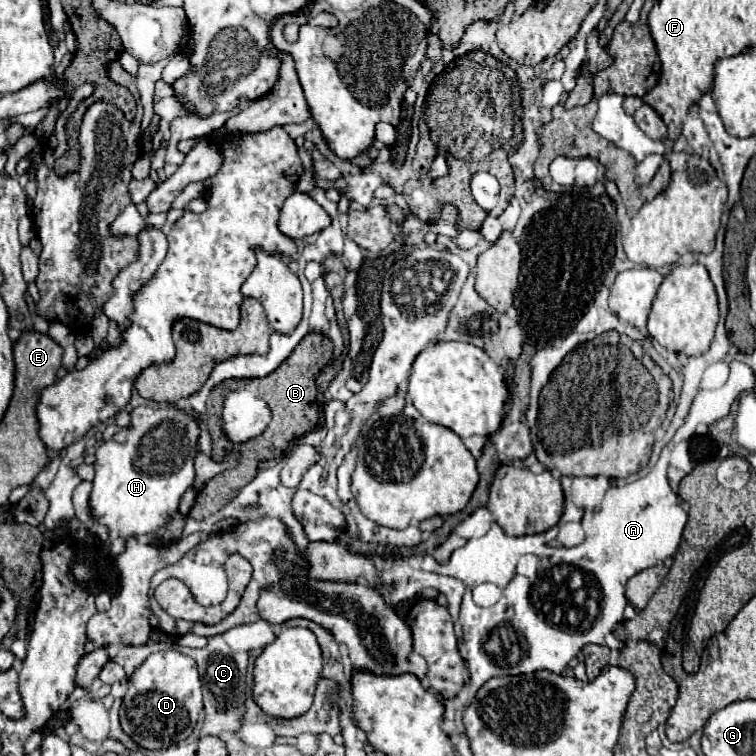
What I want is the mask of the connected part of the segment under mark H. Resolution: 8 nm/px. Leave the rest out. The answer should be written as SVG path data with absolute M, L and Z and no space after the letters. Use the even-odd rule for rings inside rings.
M139 405L131 411L131 425L119 429L119 433L115 433L109 441L103 441L97 447L91 509L95 519L107 525L111 539L115 539L115 543L111 543L111 547L105 549L107 553L123 551L123 539L127 535L151 533L161 525L165 525L177 513L181 495L189 487L193 487L193 479L195 479L193 461L199 451L199 435L201 435L201 427L187 411L175 409L173 405L165 409Z

